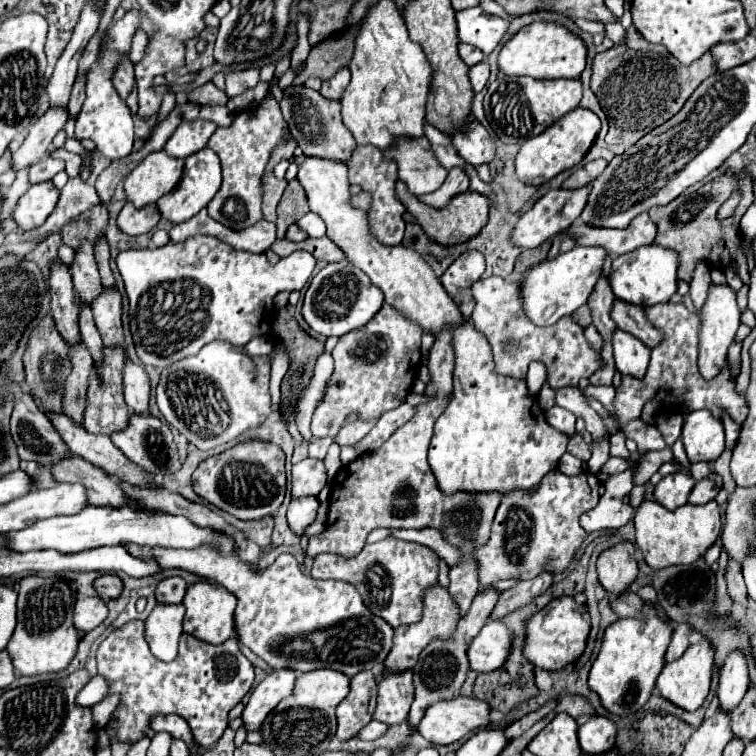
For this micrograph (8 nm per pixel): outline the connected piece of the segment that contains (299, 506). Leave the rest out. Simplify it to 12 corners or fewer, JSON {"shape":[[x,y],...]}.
{"shape":[[317,498],[289,504],[287,522],[299,538],[313,524]]}

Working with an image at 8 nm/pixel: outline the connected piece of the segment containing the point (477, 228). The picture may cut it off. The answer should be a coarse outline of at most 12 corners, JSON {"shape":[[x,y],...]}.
{"shape":[[463,192],[445,210],[411,196],[397,198],[441,246],[475,238],[489,220],[489,200]]}

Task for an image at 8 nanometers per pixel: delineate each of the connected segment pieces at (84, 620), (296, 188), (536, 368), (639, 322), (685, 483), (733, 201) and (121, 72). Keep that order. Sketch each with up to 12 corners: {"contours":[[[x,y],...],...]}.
{"contours":[[[99,596],[75,602],[79,632],[97,628],[107,618],[107,606]],[[291,180],[277,206],[277,238],[309,212],[305,190]],[[533,362],[527,372],[529,396],[537,396],[545,382],[545,366]],[[615,300],[611,318],[619,330],[649,348],[663,332],[647,320],[643,308]],[[669,474],[653,498],[667,510],[687,504],[691,476]],[[733,192],[727,202],[721,204],[717,218],[731,218],[735,214],[741,192]],[[123,58],[113,74],[113,86],[123,100],[133,90],[133,64]]]}

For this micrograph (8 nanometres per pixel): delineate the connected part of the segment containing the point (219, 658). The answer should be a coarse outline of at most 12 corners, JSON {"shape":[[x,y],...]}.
{"shape":[[143,622],[97,650],[121,702],[121,742],[153,714],[177,714],[209,748],[255,678],[237,638],[183,634],[177,658],[153,658]]}

